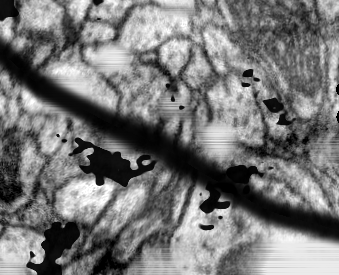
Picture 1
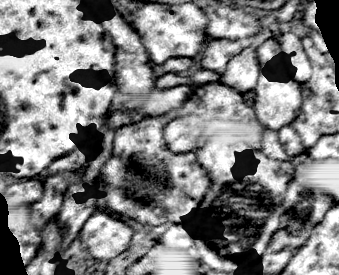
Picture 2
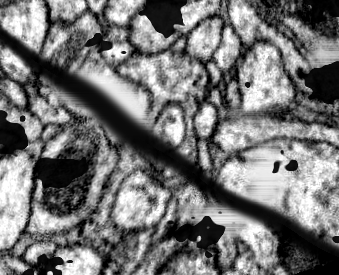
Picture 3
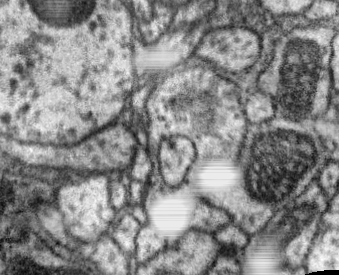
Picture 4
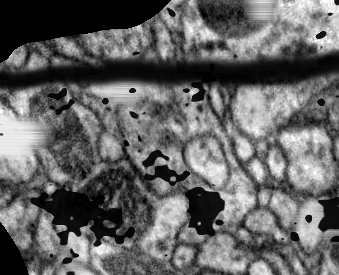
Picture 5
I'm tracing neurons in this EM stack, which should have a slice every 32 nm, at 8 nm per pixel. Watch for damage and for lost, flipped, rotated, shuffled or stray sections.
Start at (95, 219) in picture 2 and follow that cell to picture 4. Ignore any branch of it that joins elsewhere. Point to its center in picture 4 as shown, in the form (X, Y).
(232, 48)

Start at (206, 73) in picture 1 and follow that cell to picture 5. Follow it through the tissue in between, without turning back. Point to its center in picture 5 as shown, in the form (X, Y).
(285, 208)

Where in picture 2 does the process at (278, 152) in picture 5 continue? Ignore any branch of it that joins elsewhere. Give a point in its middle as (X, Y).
(174, 65)

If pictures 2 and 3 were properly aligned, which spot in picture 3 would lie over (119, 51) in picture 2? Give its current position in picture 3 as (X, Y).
(267, 137)

